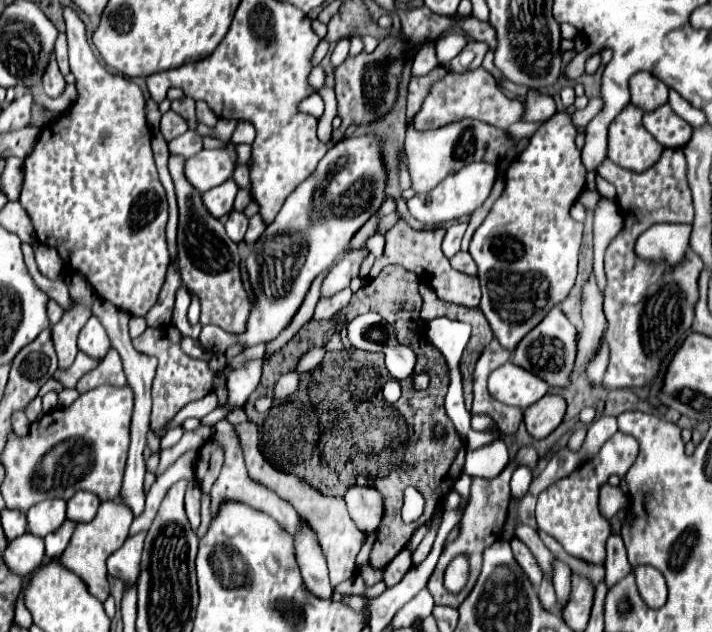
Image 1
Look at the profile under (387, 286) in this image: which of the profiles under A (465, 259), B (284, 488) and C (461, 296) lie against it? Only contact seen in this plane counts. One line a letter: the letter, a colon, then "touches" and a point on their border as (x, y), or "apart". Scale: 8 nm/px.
A: apart
B: touches (288, 471)
C: touches (400, 266)

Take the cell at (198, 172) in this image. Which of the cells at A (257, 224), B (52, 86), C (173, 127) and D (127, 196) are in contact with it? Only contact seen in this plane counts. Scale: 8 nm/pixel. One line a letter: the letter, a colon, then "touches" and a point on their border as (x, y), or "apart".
A: apart
B: apart
C: apart
D: apart

